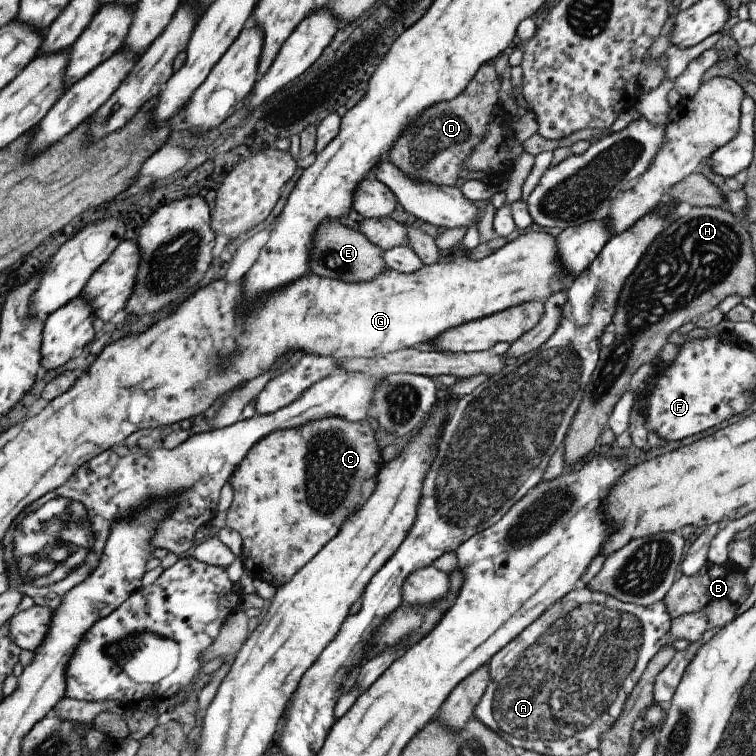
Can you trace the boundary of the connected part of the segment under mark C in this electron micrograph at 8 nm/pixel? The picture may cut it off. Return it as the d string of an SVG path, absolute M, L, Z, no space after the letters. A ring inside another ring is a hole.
M327 416L327 418L319 418L317 421L307 422L299 427L275 430L275 432L267 434L265 438L261 438L249 448L247 454L243 456L243 460L239 462L239 465L233 470L233 474L227 480L233 492L233 500L225 512L226 527L235 530L241 536L241 554L239 554L239 557L243 571L249 578L260 579L277 588L282 583L288 582L305 564L309 563L309 560L313 559L313 556L317 555L317 552L321 551L321 548L325 547L325 544L329 543L329 540L337 535L347 516L353 515L355 512L355 506L361 498L360 487L363 481L376 476L380 470L382 458L373 436L374 431L369 420L349 422L349 420L339 416Z

